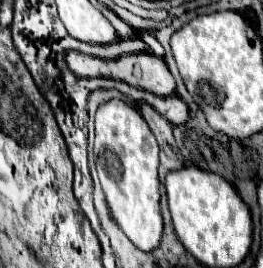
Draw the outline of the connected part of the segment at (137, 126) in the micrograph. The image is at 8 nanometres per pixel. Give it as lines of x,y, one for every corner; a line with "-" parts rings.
109,100
95,114
95,158
99,180
111,208
111,216
125,236
143,252
157,248
163,230
159,208
159,146
137,108
123,100

